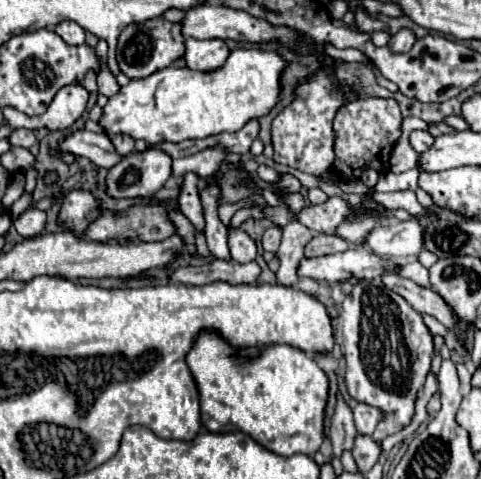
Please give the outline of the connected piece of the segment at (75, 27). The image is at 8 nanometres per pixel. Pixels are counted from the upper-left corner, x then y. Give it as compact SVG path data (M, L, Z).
M62 21L54 27L54 31L68 43L68 45L82 45L84 43L84 29L74 21Z

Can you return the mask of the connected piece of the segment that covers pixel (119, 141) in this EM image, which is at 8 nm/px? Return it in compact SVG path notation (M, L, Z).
M116 135L116 137L112 137L112 143L114 143L116 153L120 157L126 157L126 155L130 155L134 151L134 139L128 137L128 135Z

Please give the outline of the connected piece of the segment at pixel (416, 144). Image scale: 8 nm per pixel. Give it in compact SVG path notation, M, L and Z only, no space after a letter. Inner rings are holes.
M412 131L410 143L416 153L424 153L426 149L430 149L430 145L434 145L434 137L428 131Z

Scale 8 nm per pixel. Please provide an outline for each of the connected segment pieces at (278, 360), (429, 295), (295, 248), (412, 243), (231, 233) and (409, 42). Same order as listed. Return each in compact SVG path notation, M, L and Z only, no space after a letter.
M204 331L186 361L198 383L202 425L208 431L244 431L278 455L314 455L324 443L328 377L304 351L272 345L250 361L234 357L234 349L220 335Z
M386 273L382 277L382 281L388 289L402 295L420 315L424 315L424 313L432 315L448 329L454 329L454 325L458 325L458 317L454 317L454 311L450 309L450 305L446 305L446 301L442 301L442 297L438 297L438 293L434 293L434 289L420 287L414 281L404 279L396 273Z
M292 219L288 225L282 227L282 243L278 249L278 259L280 259L280 269L276 273L278 283L282 285L296 285L298 275L298 261L304 255L304 245L312 239L312 231L306 229L298 219Z
M416 219L412 221L382 221L368 235L364 245L380 257L404 259L422 251L424 229Z
M240 227L228 229L228 247L230 247L230 255L236 263L250 263L256 257L254 241Z
M400 29L396 35L390 37L390 43L388 47L396 53L406 53L412 49L412 45L416 43L416 35L412 29Z

